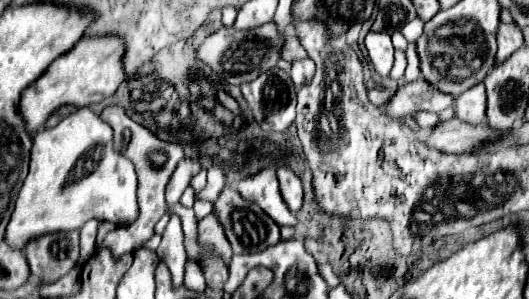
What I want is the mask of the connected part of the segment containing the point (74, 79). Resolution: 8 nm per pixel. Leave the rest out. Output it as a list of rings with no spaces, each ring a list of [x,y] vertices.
[[[116,36],[84,38],[72,50],[58,56],[48,66],[48,70],[40,78],[36,78],[20,96],[20,104],[18,104],[20,116],[24,118],[24,126],[28,134],[40,130],[50,118],[50,114],[64,104],[74,104],[80,108],[94,102],[102,102],[104,98],[112,96],[120,86],[120,82],[124,80],[122,56],[124,56],[124,44]]]

